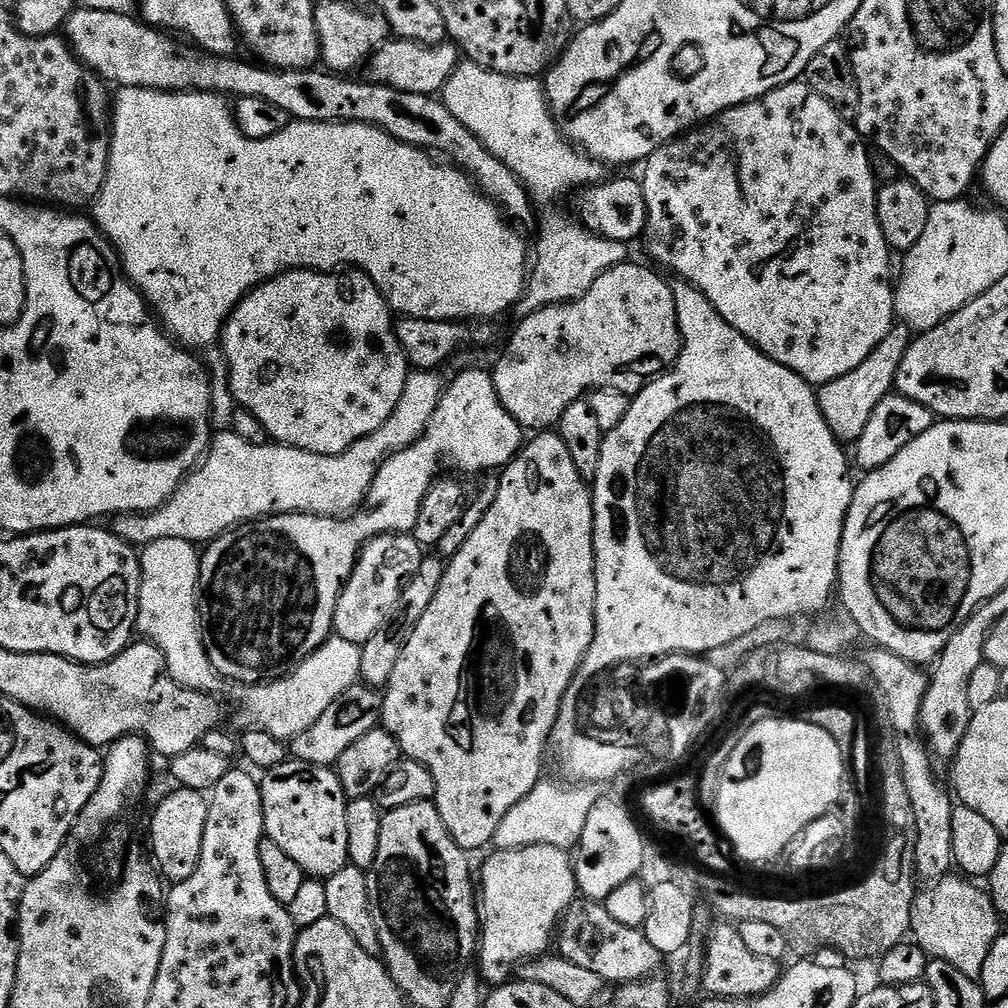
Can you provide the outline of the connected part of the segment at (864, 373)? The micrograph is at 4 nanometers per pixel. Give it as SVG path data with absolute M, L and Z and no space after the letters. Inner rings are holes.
M897 323L878 342L874 354L858 366L850 374L842 374L842 378L834 378L834 382L819 385L816 397L818 406L822 410L822 418L826 418L826 426L835 434L841 442L854 442L862 438L862 430L866 430L866 422L870 422L870 414L878 407L878 402L886 398L896 386L896 375L902 358L906 358L906 350L914 339L914 333L906 324Z

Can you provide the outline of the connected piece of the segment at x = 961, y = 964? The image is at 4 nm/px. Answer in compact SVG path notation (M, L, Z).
M949 874L942 877L941 880L937 880L935 884L925 887L917 895L914 906L912 907L911 935L914 937L915 944L929 958L941 960L942 962L950 962L950 966L956 967L957 970L962 970L962 974L966 974L966 978L979 981L991 947L994 946L995 940L1002 933L1002 927L1000 927L1002 917L997 912L991 895L985 889L983 892L976 884L979 883L973 882L963 875Z

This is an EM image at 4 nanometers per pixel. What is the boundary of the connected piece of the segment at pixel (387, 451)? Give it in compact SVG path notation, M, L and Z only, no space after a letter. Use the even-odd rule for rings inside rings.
M436 370L409 371L394 414L374 434L366 434L366 438L337 456L310 454L275 442L251 444L242 442L232 431L216 432L200 463L184 477L164 505L155 512L117 515L114 531L133 546L162 538L182 538L204 546L237 524L283 512L343 518L363 505L385 460L422 438L446 387L440 374Z

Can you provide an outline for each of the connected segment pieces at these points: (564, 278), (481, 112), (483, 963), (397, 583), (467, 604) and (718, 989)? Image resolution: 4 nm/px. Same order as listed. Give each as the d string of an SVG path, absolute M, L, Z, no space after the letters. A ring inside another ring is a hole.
M552 212L540 224L540 237L536 240L536 265L524 292L525 313L548 308L552 304L569 304L586 294L606 270L629 259L629 245L607 240L597 232L585 228L579 219L564 212Z
M461 62L454 74L450 74L442 99L450 114L454 114L494 158L510 166L537 205L552 204L567 192L575 193L605 179L605 165L577 148L556 125L548 107L548 94L539 79L507 76L471 62Z
M535 844L525 848L505 848L493 851L493 856L478 872L478 896L482 901L482 927L478 941L478 975L485 985L499 986L513 979L519 965L543 956L553 947L560 917L577 899L574 860L565 849L558 846Z
M388 532L384 536L375 536L360 551L354 570L340 592L332 623L335 635L346 638L346 642L365 644L381 628L382 622L390 618L398 606L402 590L424 561L425 555L425 549L410 534Z
M544 430L533 436L536 437L533 440L531 437L524 447L516 453L513 460L508 463L508 467L499 473L498 498L494 498L494 506L490 506L490 510L486 510L486 518L482 518L482 522L478 522L474 534L470 534L470 538L466 538L466 542L462 542L462 550L458 550L458 554L454 554L447 561L442 586L438 586L438 594L434 594L434 602L430 602L430 606L426 606L426 614L422 614L422 618L418 618L418 626L414 626L414 630L402 650L402 658L398 658L398 666L394 666L394 674L390 674L390 682L383 693L384 715L382 717L382 727L396 739L401 753L407 759L418 762L422 766L426 766L426 770L430 770L430 775L434 777L434 803L438 814L442 818L442 826L446 826L450 838L454 838L457 846L463 852L469 854L475 854L479 848L484 848L487 844L491 845L498 834L498 826L502 826L502 818L506 818L509 810L514 806L518 806L518 802L522 802L522 798L526 798L526 794L530 794L530 790L534 790L534 786L540 783L542 779L540 771L544 768L544 760L546 764L548 739L554 730L554 722L560 718L560 707L564 701L566 690L572 685L573 678L579 672L580 663L584 661L586 654L590 650L590 642L594 642L594 630L596 629L596 555L594 554L594 538L592 537L594 514L592 513L590 484L589 481L582 478L582 474L578 474L578 466L574 466L574 458L570 458L570 450L566 450L566 442L562 442L559 434L552 430Z
M720 922L709 931L704 946L704 983L703 991L709 997L721 996L729 1000L745 1000L769 992L779 982L782 968L770 958L758 958L758 954L742 943L739 927L731 922ZM720 924L720 925L719 925Z

